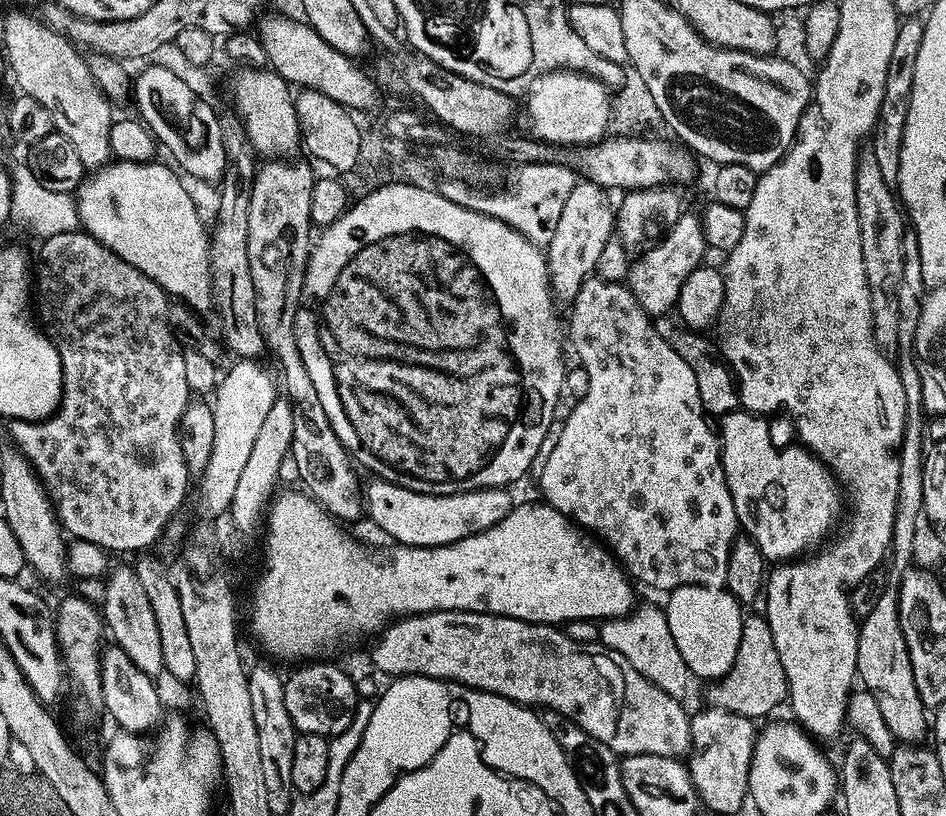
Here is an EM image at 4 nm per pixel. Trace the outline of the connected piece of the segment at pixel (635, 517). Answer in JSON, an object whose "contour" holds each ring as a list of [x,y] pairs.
{"contour":[[[593,278],[584,283],[580,297],[574,302],[576,313],[570,324],[570,340],[580,344],[580,360],[584,363],[584,372],[588,375],[588,393],[580,400],[580,405],[564,420],[565,430],[546,470],[538,478],[543,503],[563,516],[583,531],[599,538],[610,549],[617,561],[626,569],[633,581],[645,584],[648,588],[657,588],[663,594],[677,592],[686,586],[699,588],[724,588],[728,582],[728,567],[734,542],[741,531],[740,520],[736,516],[736,507],[730,494],[730,486],[726,482],[726,474],[720,462],[720,437],[708,423],[710,417],[702,406],[702,397],[698,395],[698,381],[694,378],[694,370],[690,370],[690,362],[686,362],[683,351],[676,348],[655,328],[653,317],[636,301],[631,287],[624,284],[612,284],[608,280]]]}

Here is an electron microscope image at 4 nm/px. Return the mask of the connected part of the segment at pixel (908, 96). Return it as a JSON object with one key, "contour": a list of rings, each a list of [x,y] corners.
{"contour":[[[920,18],[905,19],[900,25],[898,42],[894,46],[894,55],[890,62],[890,75],[886,77],[886,98],[882,98],[882,110],[876,123],[876,131],[870,137],[870,147],[874,158],[878,158],[882,178],[886,178],[886,182],[893,186],[899,185],[900,182],[902,142],[906,138],[906,126],[910,118],[914,74],[920,65],[924,25],[925,21]]]}

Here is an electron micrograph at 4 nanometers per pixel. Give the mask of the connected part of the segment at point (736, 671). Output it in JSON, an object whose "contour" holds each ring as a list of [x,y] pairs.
{"contour":[[[749,615],[745,619],[742,646],[730,674],[709,688],[712,689],[708,692],[707,703],[711,707],[724,708],[730,714],[742,714],[742,718],[757,722],[788,700],[788,679],[782,670],[782,660],[778,658],[778,648],[774,646],[774,634],[763,615]]]}

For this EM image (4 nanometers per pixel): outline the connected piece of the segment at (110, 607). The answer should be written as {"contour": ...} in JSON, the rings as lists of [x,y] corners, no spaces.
{"contour":[[[131,565],[120,566],[116,570],[114,568],[107,577],[106,586],[106,602],[102,606],[102,615],[111,639],[112,636],[114,638],[113,643],[120,647],[143,673],[153,678],[162,676],[165,673],[165,658],[162,653],[162,638],[159,637],[158,620],[135,569]]]}

